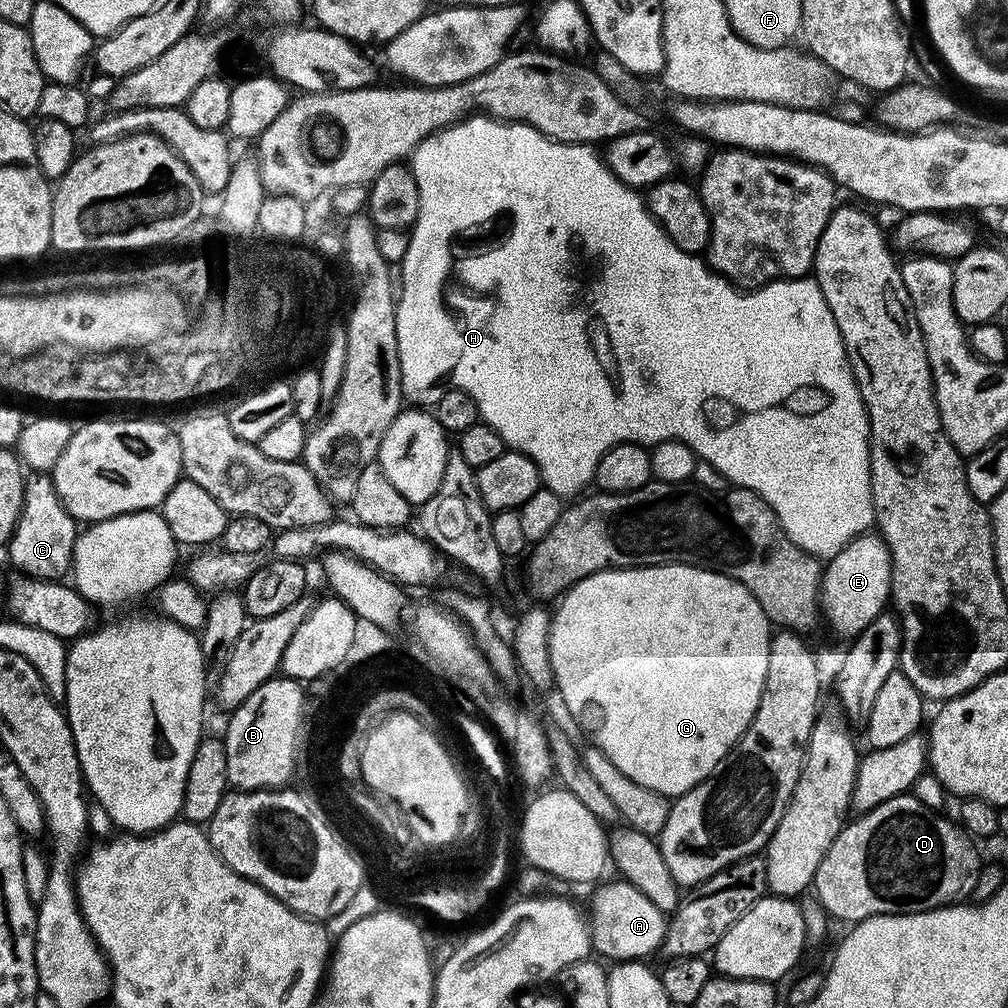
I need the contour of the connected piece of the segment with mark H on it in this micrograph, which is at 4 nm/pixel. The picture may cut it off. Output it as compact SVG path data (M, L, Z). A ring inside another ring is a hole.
M473 114L426 137L412 153L410 167L418 182L420 217L414 225L414 254L405 256L398 268L400 289L396 301L400 385L405 401L413 400L416 406L434 406L446 386L466 390L478 406L480 420L498 430L509 449L529 456L538 466L541 485L561 498L579 497L585 491L583 488L595 481L598 462L615 444L655 446L667 440L680 440L699 459L710 462L721 472L729 485L757 492L772 507L788 537L821 561L831 560L855 536L863 536L873 527L868 412L848 364L842 334L815 279L785 278L751 290L737 288L727 276L711 271L699 255L683 252L649 214L645 197L637 189L627 188L608 169L595 147L560 144L528 124ZM499 212L512 215L508 237L501 244L476 253L476 224L494 219Z

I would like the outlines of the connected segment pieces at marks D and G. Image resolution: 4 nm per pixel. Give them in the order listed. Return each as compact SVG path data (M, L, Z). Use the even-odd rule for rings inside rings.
M905 794L895 796L886 802L882 802L878 806L874 806L869 812L857 815L855 818L849 819L845 823L844 829L838 834L838 838L834 838L834 842L830 846L830 850L826 850L826 858L822 858L822 866L818 866L818 874L816 875L816 883L814 885L815 899L824 909L829 917L836 920L852 920L848 922L859 922L868 920L871 916L883 916L885 914L903 914L905 912L929 912L935 908L946 908L953 904L967 901L974 890L974 882L978 882L978 874L982 867L982 859L980 860L980 852L975 848L973 837L969 836L959 823L947 820L946 815L939 811L932 811L923 805L914 795Z
M658 564L648 567L614 568L596 572L592 576L588 576L568 588L559 597L559 602L560 605L554 608L552 612L552 629L550 630L550 664L554 670L554 688L557 693L560 691L561 698L559 699L562 701L562 705L577 720L583 735L587 739L592 739L589 741L599 748L602 754L606 754L606 758L610 758L610 762L614 762L614 766L618 766L618 770L622 774L626 774L626 778L638 782L638 786L646 786L650 790L660 792L663 796L669 798L675 798L682 795L683 792L689 792L694 786L698 786L703 782L712 772L715 772L720 767L722 761L727 758L728 753L732 751L732 747L743 738L744 731L750 726L750 722L758 710L758 702L762 698L762 690L768 677L766 674L766 662L768 661L768 645L770 643L770 625L766 614L762 610L762 606L758 606L758 602L753 596L737 580L732 580L729 576L723 576L720 572L714 572L711 567L694 564Z

